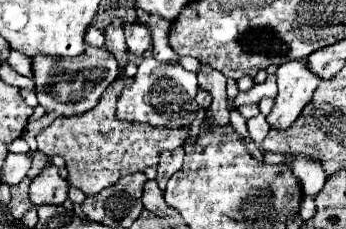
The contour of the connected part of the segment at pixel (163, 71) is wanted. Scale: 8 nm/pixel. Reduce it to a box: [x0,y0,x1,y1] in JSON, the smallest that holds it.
[118,57,198,127]

